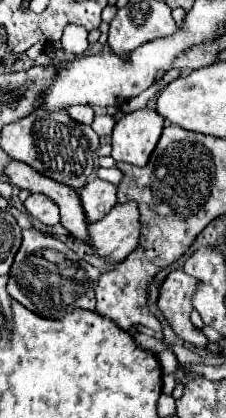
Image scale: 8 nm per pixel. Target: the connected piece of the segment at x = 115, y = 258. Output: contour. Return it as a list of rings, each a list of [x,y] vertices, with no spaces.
[[[114,205],[100,221],[88,225],[90,247],[110,263],[124,261],[138,243],[138,209],[134,205]]]

